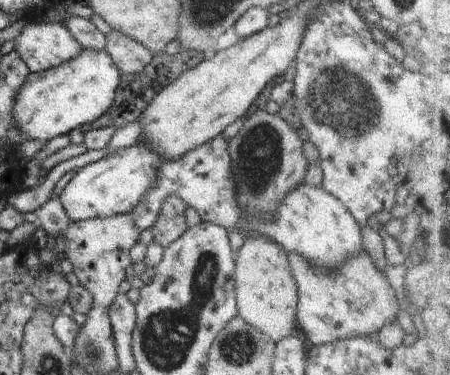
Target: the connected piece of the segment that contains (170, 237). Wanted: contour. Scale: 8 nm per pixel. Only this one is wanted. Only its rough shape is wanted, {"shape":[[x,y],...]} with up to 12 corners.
{"shape":[[177,195],[160,204],[152,226],[154,242],[165,248],[189,227],[187,205]]}

